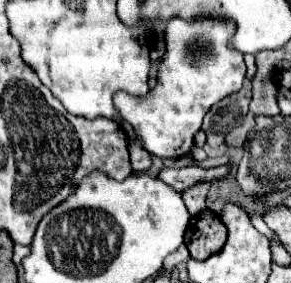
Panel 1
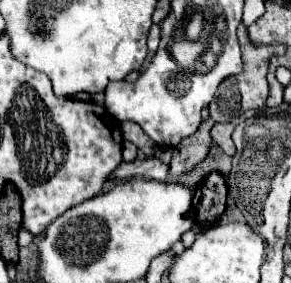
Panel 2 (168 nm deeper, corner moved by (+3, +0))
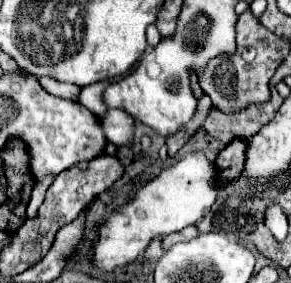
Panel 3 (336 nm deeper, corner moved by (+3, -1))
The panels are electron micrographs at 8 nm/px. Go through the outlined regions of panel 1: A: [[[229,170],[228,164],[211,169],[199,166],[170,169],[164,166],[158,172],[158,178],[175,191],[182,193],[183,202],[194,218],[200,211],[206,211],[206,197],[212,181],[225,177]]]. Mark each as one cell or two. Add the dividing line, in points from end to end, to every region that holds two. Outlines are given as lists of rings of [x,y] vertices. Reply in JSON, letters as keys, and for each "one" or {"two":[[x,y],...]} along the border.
{"A":{"two":[[211,182],[208,179],[200,179],[181,192]]}}

